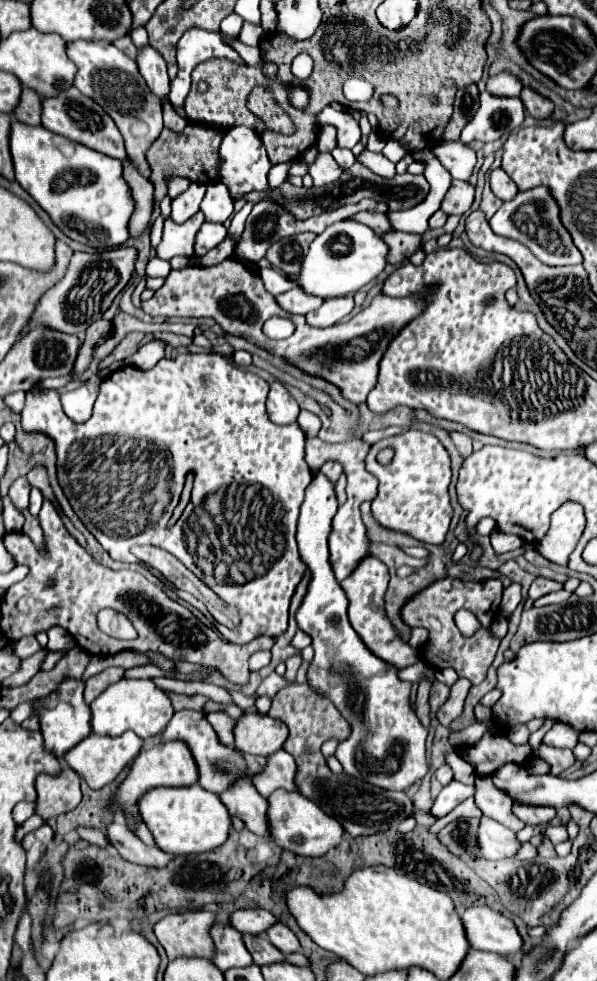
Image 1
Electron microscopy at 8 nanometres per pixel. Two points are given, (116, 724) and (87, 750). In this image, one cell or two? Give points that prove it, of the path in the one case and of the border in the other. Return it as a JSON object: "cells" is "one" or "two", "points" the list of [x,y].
{"cells":"two","points":[[92,733],[101,736],[117,737],[125,732],[133,731],[139,738],[146,741]]}

